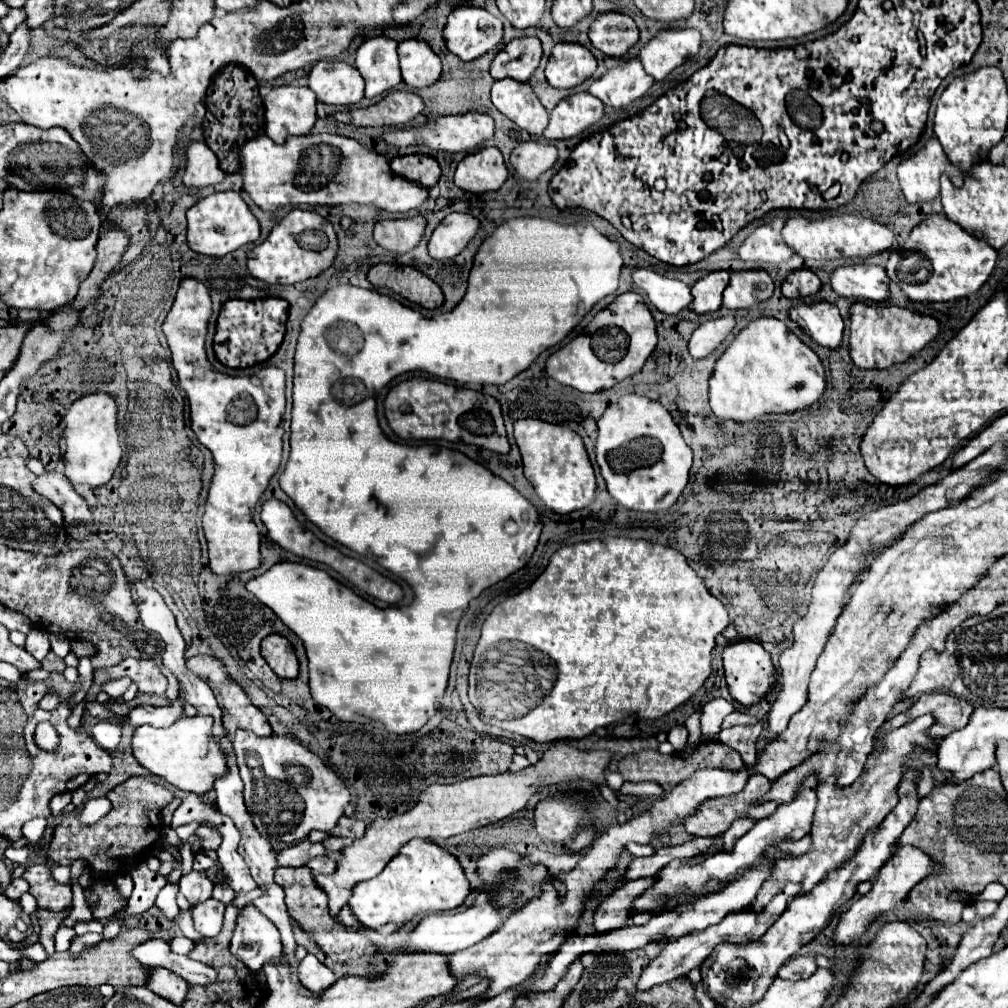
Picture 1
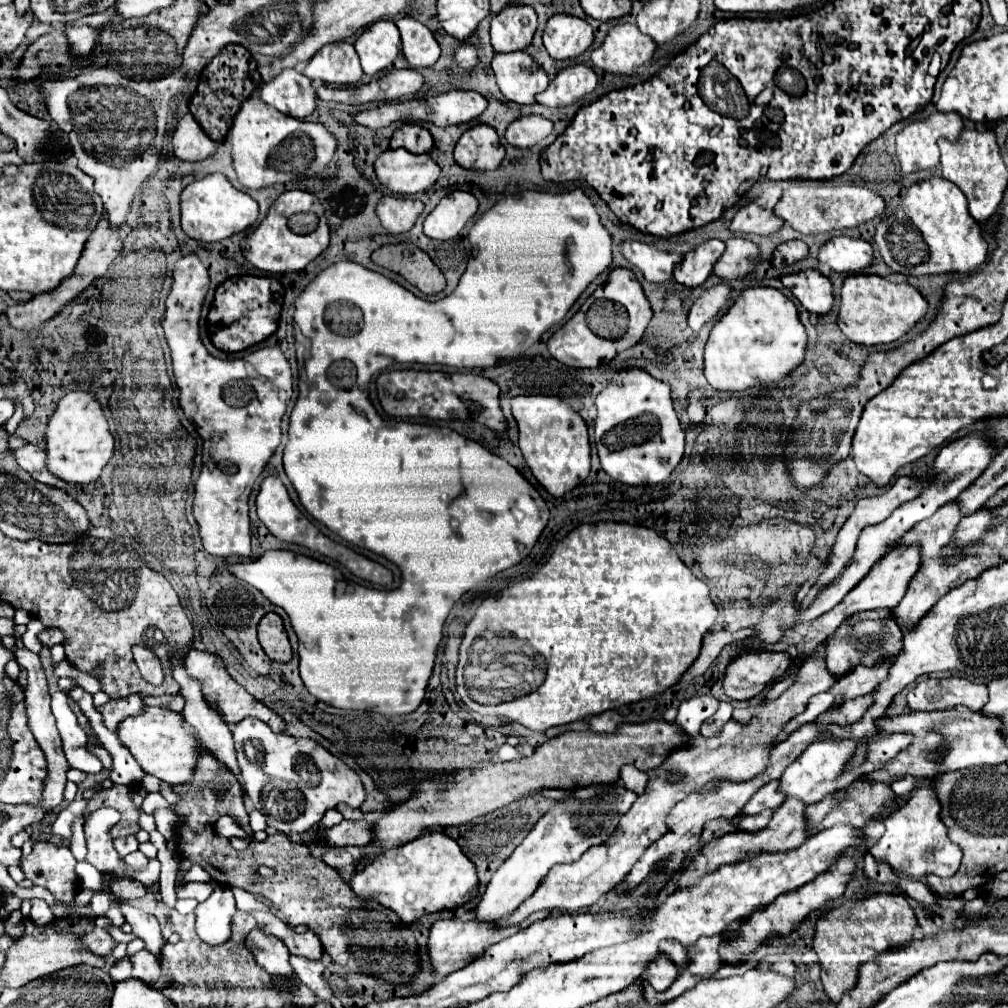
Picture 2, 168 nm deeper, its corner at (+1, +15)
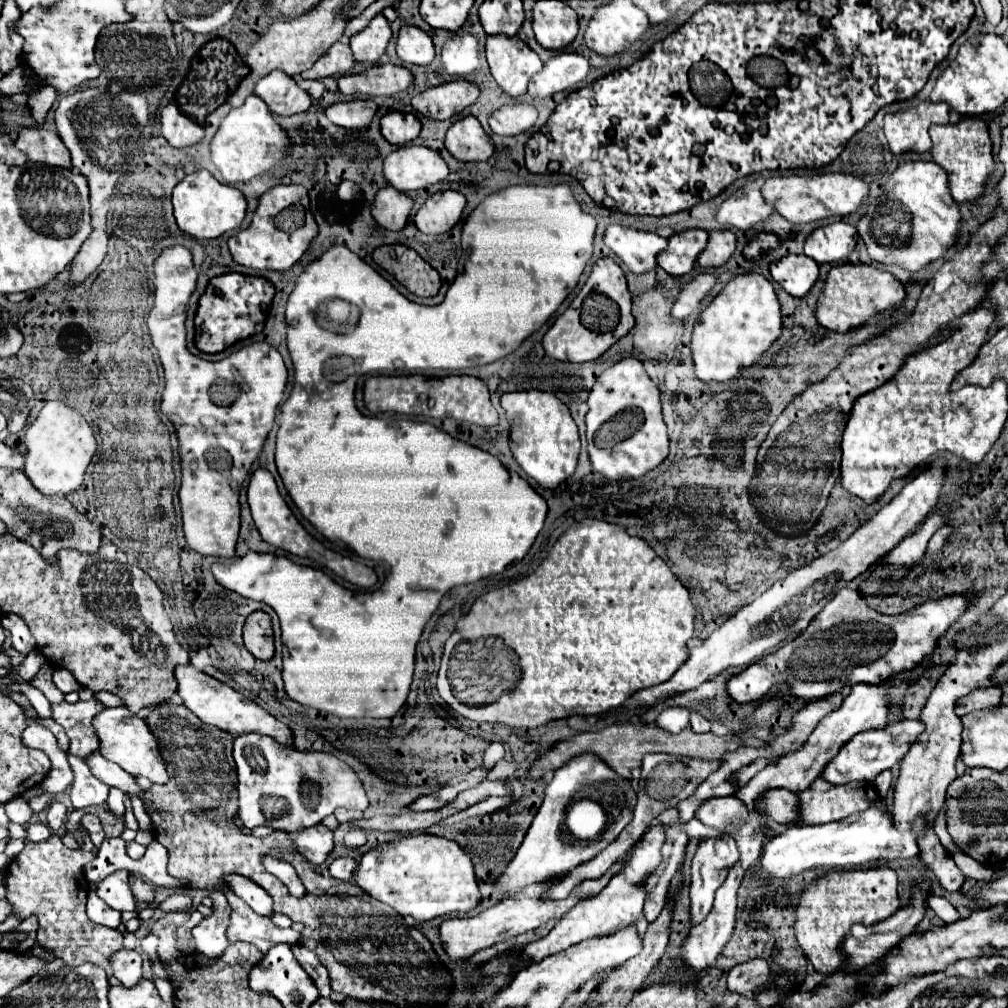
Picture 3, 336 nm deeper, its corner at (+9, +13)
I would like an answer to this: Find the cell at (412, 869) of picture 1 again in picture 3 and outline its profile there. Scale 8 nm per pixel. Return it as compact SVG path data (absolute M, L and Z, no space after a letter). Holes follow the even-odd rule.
M428 833L380 843L370 849L362 855L354 881L370 897L390 905L402 917L410 915L416 921L466 913L482 899L470 855L456 841Z

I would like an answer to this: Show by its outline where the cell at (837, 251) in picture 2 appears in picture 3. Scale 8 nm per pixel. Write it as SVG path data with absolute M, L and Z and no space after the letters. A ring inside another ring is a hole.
M830 223L816 227L808 237L806 237L806 253L812 257L816 263L844 263L848 255L854 251L858 241L856 227L848 223Z

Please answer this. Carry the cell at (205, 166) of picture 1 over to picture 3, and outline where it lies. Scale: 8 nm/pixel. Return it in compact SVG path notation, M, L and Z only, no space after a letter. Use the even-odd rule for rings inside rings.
M172 103L160 111L160 131L166 137L166 141L176 149L192 147L200 143L204 137L202 125L182 115Z

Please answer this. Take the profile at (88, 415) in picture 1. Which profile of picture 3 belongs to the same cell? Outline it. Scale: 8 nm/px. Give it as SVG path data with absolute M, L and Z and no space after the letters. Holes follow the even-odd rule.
M50 401L42 407L38 419L30 425L24 437L26 461L24 475L42 495L66 495L82 485L84 473L92 455L96 453L96 439L86 419L62 401Z

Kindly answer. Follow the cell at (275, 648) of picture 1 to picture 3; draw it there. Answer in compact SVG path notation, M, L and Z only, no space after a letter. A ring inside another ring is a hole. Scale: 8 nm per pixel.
M256 611L244 623L244 645L260 661L270 661L274 655L274 635L270 615Z

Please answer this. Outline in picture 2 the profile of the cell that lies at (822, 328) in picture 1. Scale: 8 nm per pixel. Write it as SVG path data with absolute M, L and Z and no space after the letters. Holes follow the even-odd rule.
M800 271L794 275L784 275L782 285L788 287L802 307L816 315L826 315L834 305L832 285L820 271Z

